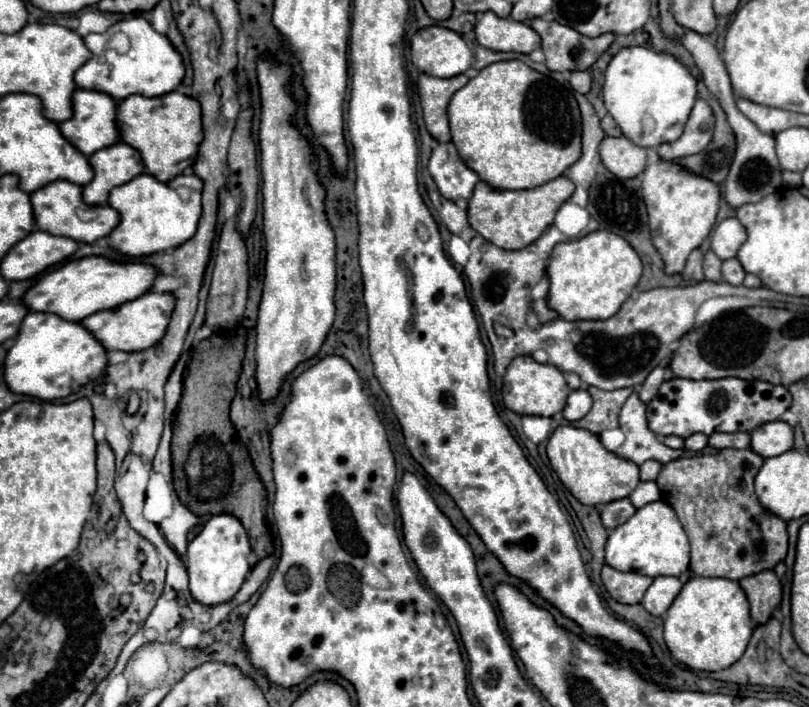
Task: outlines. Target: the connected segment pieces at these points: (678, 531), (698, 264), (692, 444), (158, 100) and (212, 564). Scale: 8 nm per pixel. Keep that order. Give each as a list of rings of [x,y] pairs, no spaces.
[[[654,501],[636,509],[636,513],[626,523],[612,529],[606,543],[606,565],[618,571],[636,571],[648,577],[660,575],[680,577],[688,569],[688,563],[690,563],[688,537],[680,527],[680,521],[676,519],[676,513],[664,501]]]
[[[694,249],[686,261],[686,267],[682,271],[682,279],[684,281],[704,281],[704,273],[702,273],[702,251]]]
[[[696,433],[696,435],[690,435],[686,439],[688,451],[702,451],[706,445],[708,445],[708,435],[704,435],[704,433]]]
[[[172,91],[162,97],[130,95],[118,103],[118,131],[124,143],[140,151],[144,165],[150,175],[158,181],[168,183],[180,175],[186,167],[194,165],[198,145],[202,143],[202,109],[196,99]]]
[[[214,515],[210,521],[204,525],[204,529],[190,541],[188,545],[188,555],[186,555],[186,569],[190,575],[190,593],[192,599],[206,605],[214,607],[220,603],[228,603],[238,589],[242,587],[250,567],[250,541],[246,535],[246,529],[242,523],[232,517],[232,515]]]

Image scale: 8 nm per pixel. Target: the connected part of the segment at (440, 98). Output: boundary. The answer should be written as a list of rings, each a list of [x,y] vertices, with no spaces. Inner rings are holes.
[[[420,73],[418,77],[418,93],[420,93],[420,103],[424,111],[424,123],[428,133],[436,141],[450,141],[450,129],[448,129],[448,103],[452,95],[468,83],[466,75],[456,75],[452,79],[436,79],[432,75]]]

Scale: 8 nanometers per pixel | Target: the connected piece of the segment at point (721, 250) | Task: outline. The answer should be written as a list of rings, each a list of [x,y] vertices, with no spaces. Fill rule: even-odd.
[[[736,217],[724,219],[710,233],[712,251],[720,259],[732,259],[732,257],[736,257],[736,251],[740,249],[740,245],[744,241],[746,241],[746,231],[744,231],[742,223]]]

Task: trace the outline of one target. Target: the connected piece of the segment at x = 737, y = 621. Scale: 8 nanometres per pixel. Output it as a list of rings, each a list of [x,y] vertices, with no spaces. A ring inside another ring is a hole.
[[[692,577],[682,587],[664,619],[666,647],[680,663],[694,671],[722,671],[736,663],[742,657],[752,631],[750,605],[742,587],[736,581],[716,577]]]

